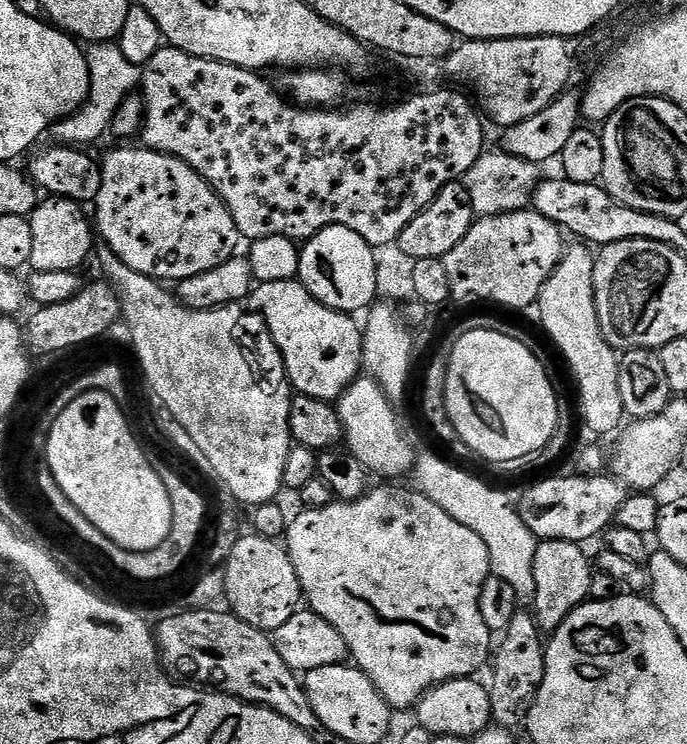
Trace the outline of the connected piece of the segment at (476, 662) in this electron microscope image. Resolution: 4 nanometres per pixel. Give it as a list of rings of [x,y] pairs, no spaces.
[[[373,487],[360,500],[336,500],[330,506],[304,508],[297,516],[291,517],[286,533],[286,547],[294,562],[294,570],[298,570],[298,582],[304,591],[307,607],[317,612],[322,618],[326,618],[326,622],[330,622],[330,626],[334,626],[334,630],[338,630],[338,634],[346,638],[346,646],[355,667],[366,673],[384,700],[396,710],[411,709],[423,698],[425,692],[430,691],[437,684],[444,684],[447,680],[475,677],[476,671],[487,660],[489,663],[494,652],[494,634],[486,626],[486,621],[482,619],[480,609],[482,586],[492,572],[486,542],[478,538],[474,530],[462,526],[462,522],[454,522],[454,518],[450,518],[450,514],[446,514],[442,506],[430,502],[430,498],[426,498],[411,487],[408,488]]]

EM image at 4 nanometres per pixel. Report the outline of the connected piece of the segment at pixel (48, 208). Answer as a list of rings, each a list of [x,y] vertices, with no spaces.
[[[48,196],[37,203],[28,217],[34,242],[30,249],[30,268],[32,272],[46,270],[66,270],[74,272],[83,269],[83,264],[93,255],[94,224],[83,212],[81,205],[64,196]]]

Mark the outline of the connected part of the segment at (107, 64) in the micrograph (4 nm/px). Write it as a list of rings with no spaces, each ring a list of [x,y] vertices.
[[[115,43],[91,45],[85,56],[87,69],[90,70],[88,99],[74,115],[52,124],[48,136],[53,139],[51,140],[53,143],[66,146],[88,146],[84,144],[100,139],[107,130],[109,132],[113,127],[117,111],[124,104],[126,97],[131,95],[143,81],[143,67],[127,62],[126,56]]]

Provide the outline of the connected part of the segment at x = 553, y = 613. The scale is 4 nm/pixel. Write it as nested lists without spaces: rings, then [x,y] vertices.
[[[541,540],[537,543],[530,579],[536,591],[534,615],[545,633],[551,634],[558,626],[590,597],[590,582],[594,564],[588,561],[580,544],[569,540]]]

